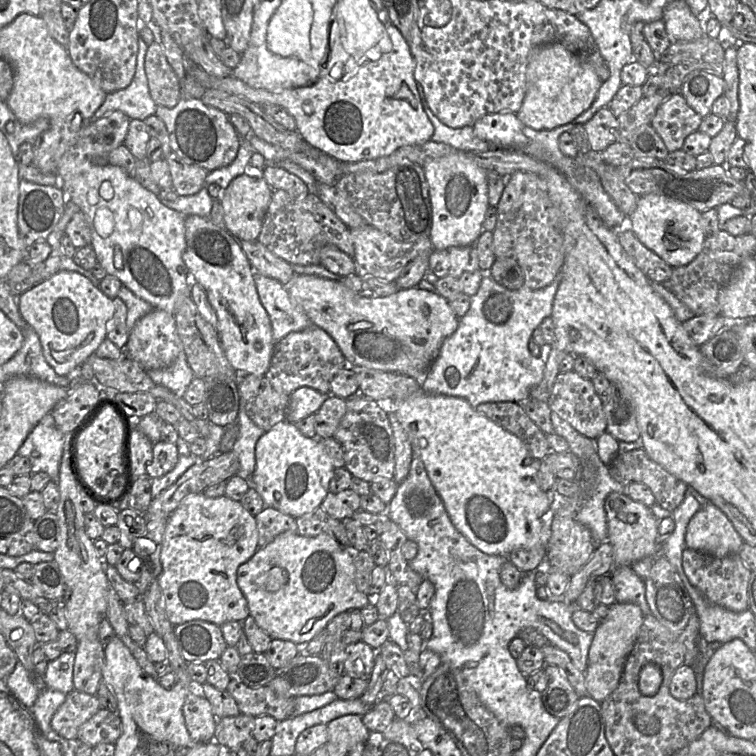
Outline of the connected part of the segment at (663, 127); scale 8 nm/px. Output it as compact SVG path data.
M679 92L670 93L658 107L650 126L663 140L669 152L681 150L688 135L698 131L702 117L688 106Z

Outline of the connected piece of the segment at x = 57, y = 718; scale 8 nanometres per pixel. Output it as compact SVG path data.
M73 690L52 718L52 728L61 737L77 741L79 728L101 709L96 695Z

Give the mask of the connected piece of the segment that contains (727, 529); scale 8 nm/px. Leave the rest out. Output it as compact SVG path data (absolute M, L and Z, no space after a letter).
M707 503L691 518L685 533L686 547L716 557L737 554L744 540L728 517Z

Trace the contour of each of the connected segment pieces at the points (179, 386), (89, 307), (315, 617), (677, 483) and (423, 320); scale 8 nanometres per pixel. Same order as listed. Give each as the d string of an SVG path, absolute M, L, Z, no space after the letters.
M184 351L178 355L170 366L150 370L148 374L155 383L167 387L178 396L184 395L187 387L195 377Z
M61 270L22 293L18 296L17 303L24 321L37 332L46 361L59 376L75 373L75 370L95 353L106 338L106 324L115 311L113 299L85 276L69 270Z
M284 532L278 535L270 544L259 548L257 552L237 569L237 584L245 596L249 614L257 625L262 628L272 639L289 640L297 645L304 645L312 640L320 631L324 630L327 624L338 614L353 609L361 609L368 605L375 606L375 597L360 592L355 584L355 566L353 563L353 553L356 551L352 546L342 547L335 539L328 535L319 535L316 537L301 536L298 533Z
M644 449L618 454L608 465L610 476L623 486L643 483L652 491L655 502L674 512L682 503L688 485L649 458Z
M295 274L290 282L283 286L286 287L292 300L307 315L311 323L323 329L329 336L333 338L333 340L336 342L339 349L343 353L348 365L351 367L365 367L384 372L398 373L414 378L416 380L421 380L429 369L432 362L437 357L444 340L456 331L459 324L459 318L450 308L448 300L444 299L437 292L431 292L418 287L399 289L392 295L385 297L364 297L353 292L338 281L329 280L313 275L302 274Z

